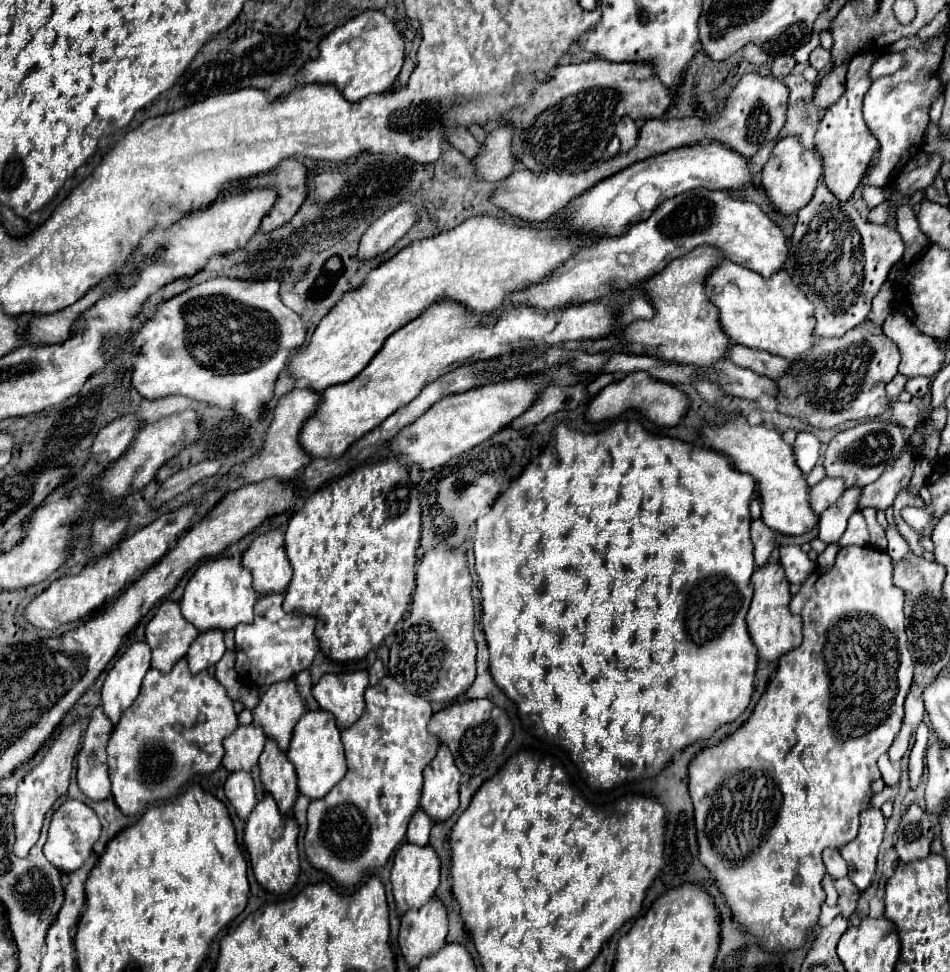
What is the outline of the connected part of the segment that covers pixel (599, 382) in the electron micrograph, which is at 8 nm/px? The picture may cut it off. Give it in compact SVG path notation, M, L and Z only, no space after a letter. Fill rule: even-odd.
M598 374L596 380L588 386L588 392L594 396L594 394L598 394L604 386L608 386L608 384L614 382L614 380L616 380L616 374Z

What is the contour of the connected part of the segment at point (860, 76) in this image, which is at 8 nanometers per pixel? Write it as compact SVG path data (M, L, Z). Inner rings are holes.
M858 54L850 60L848 74L846 74L846 90L834 102L830 108L826 108L820 128L814 136L814 144L818 148L818 154L824 160L824 178L834 196L838 196L842 202L846 202L854 190L858 188L862 176L866 174L874 154L878 152L878 140L872 136L868 126L862 120L862 98L866 90L870 88L870 80L866 78L868 68L874 62L874 54Z

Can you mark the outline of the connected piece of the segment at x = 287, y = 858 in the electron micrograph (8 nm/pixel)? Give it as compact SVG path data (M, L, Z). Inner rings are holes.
M264 794L264 798L254 806L252 814L246 820L244 844L246 844L246 850L250 854L254 876L268 892L284 894L298 880L298 872L300 872L298 830L300 830L300 826L294 820L294 816L282 814L270 794Z

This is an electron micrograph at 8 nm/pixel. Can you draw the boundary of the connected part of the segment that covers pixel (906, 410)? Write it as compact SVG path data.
M894 402L892 404L892 422L898 422L902 426L906 426L908 432L914 432L918 426L920 426L920 420L922 420L922 414L918 410L918 406L914 406L912 402L904 404L904 402Z

